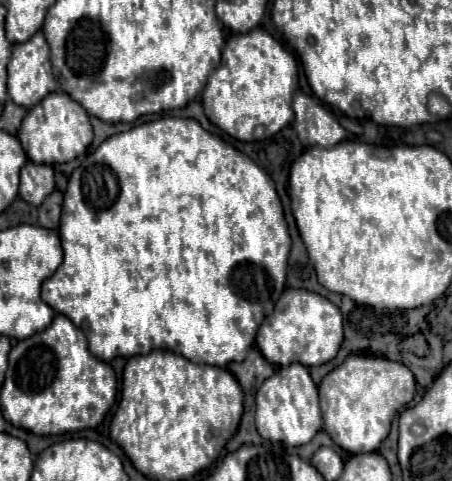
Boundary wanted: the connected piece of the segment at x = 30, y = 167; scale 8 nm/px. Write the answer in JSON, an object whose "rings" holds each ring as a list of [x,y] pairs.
{"rings":[[[27,162],[21,168],[21,184],[19,184],[19,196],[33,206],[39,206],[45,196],[49,196],[55,190],[55,178],[53,168],[47,164],[33,164]]]}

